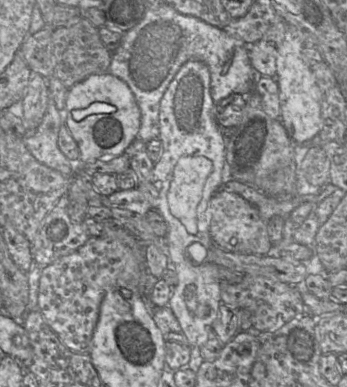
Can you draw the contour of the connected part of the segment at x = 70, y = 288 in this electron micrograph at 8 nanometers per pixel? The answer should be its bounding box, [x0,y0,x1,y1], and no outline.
[38,228,153,354]

